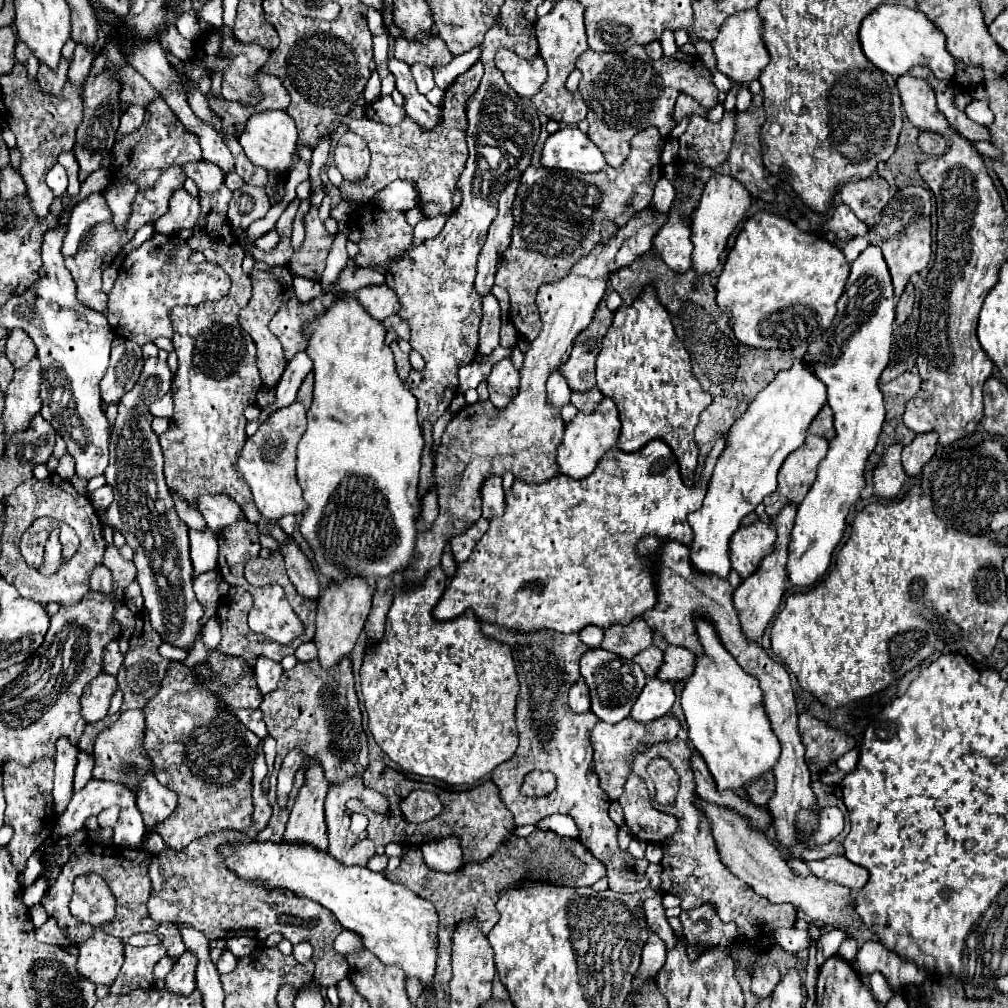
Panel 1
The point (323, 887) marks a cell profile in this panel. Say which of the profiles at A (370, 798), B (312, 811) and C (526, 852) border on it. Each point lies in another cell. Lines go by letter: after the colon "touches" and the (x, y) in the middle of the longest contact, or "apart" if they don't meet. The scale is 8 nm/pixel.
A: touches (342, 861)
B: touches (306, 842)
C: touches (435, 913)

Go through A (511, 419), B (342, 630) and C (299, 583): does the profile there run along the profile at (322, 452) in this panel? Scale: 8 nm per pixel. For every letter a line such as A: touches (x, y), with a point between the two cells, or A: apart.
A: touches (413, 553)
B: touches (346, 577)
C: touches (316, 569)

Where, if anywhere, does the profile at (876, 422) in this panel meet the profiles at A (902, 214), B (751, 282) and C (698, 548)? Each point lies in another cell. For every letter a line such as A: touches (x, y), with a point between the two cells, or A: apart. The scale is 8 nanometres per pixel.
A: touches (887, 268)
B: touches (836, 308)
C: touches (817, 377)

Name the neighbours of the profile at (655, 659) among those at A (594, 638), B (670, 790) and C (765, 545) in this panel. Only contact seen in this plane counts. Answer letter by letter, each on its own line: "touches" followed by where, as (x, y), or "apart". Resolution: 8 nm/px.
A: apart
B: apart
C: apart

